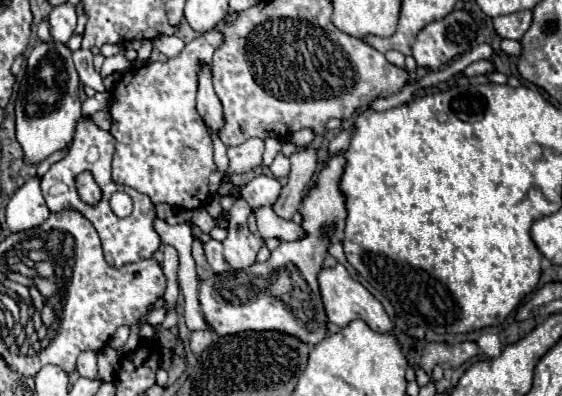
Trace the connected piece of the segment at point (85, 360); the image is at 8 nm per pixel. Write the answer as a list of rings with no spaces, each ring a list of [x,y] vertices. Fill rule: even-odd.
[[[84,350],[84,354],[80,354],[76,370],[80,376],[94,380],[96,378],[96,352],[92,350]]]

